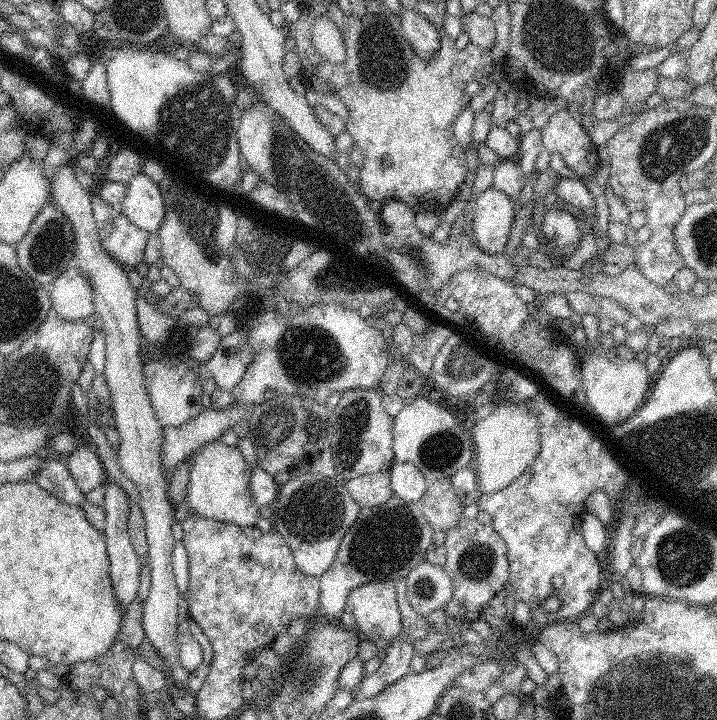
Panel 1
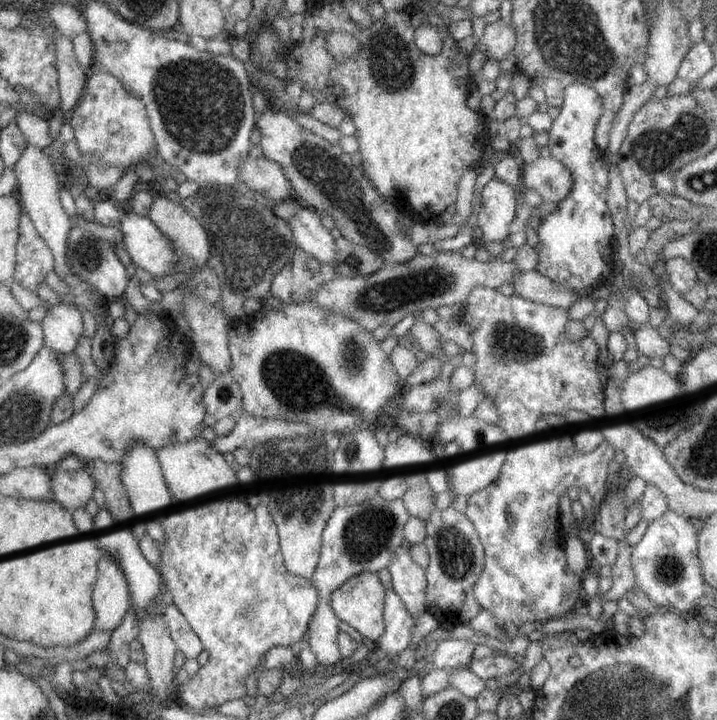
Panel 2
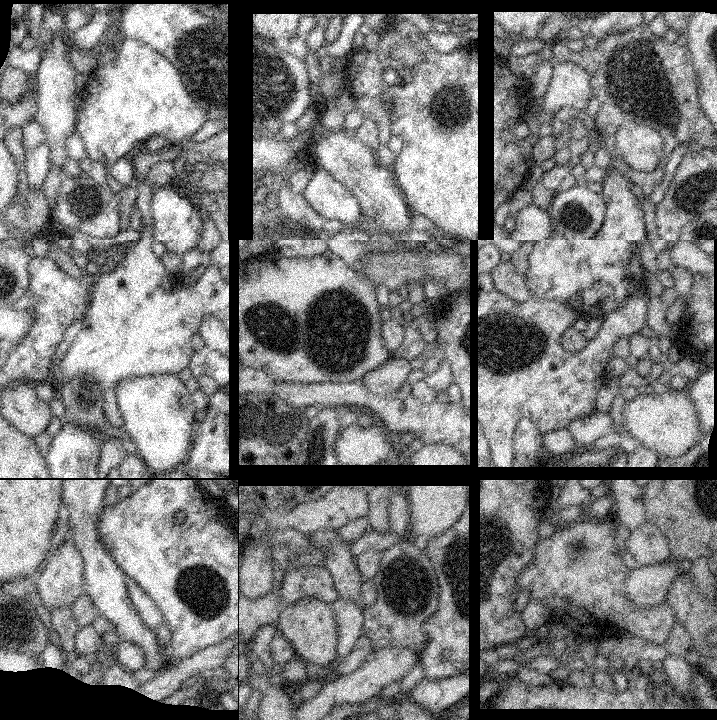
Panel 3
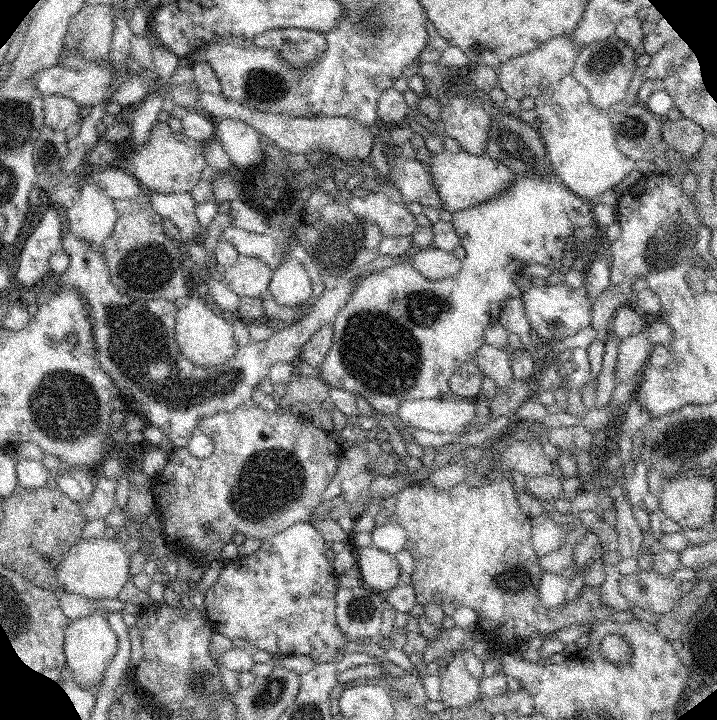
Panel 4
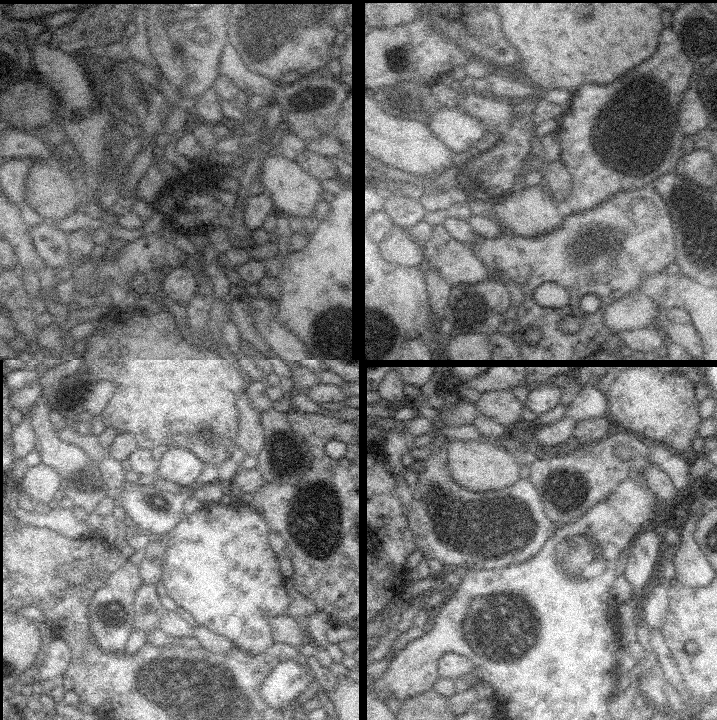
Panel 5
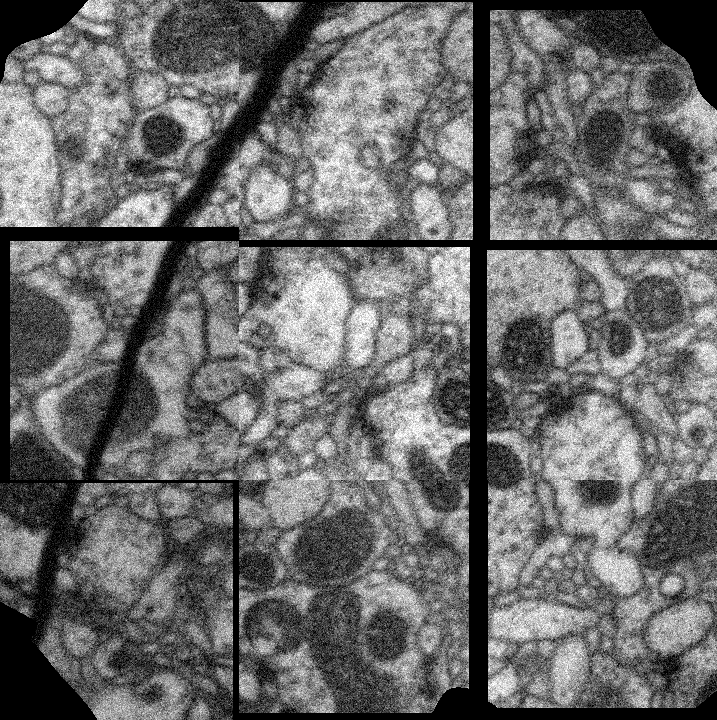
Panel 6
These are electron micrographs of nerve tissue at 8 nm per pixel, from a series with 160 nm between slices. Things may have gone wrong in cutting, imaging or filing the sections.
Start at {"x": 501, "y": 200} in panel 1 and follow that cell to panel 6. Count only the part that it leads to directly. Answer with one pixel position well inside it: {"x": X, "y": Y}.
{"x": 569, "y": 337}

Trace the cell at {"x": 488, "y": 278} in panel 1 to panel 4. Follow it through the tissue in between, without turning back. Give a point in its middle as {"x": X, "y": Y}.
{"x": 267, "y": 472}

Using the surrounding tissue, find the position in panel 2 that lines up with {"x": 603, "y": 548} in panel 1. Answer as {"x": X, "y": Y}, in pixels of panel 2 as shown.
{"x": 586, "y": 554}

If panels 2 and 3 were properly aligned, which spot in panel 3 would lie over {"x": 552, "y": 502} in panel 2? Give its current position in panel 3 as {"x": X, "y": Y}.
{"x": 528, "y": 539}

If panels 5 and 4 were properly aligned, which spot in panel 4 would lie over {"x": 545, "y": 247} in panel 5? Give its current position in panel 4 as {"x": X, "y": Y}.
{"x": 339, "y": 146}

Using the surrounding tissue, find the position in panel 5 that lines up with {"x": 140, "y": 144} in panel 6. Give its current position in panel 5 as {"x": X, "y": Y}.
{"x": 432, "y": 52}

